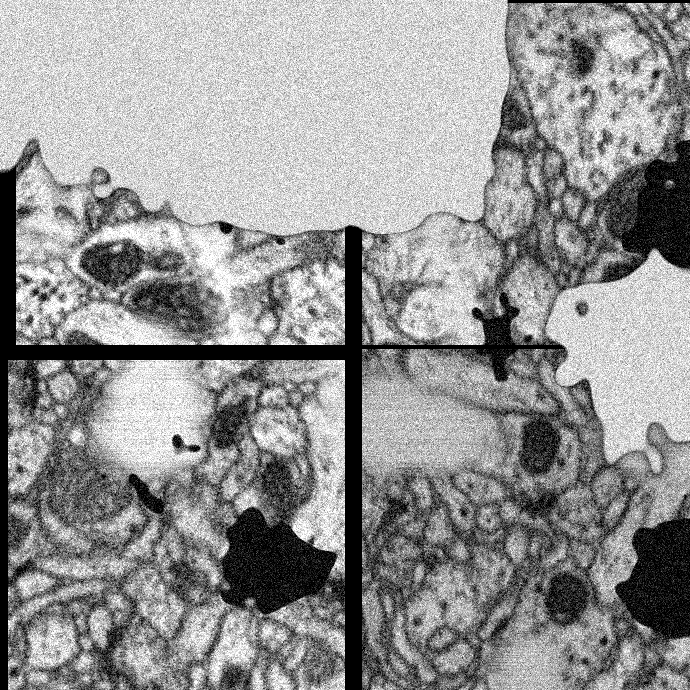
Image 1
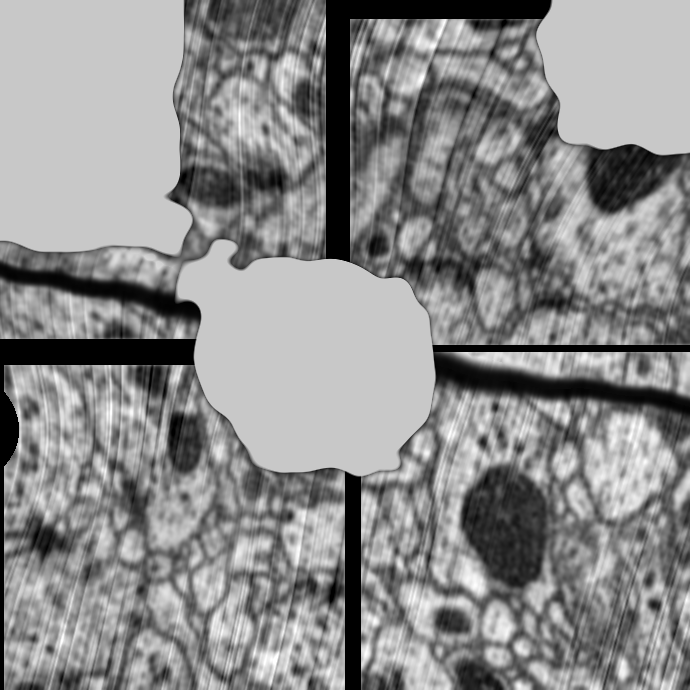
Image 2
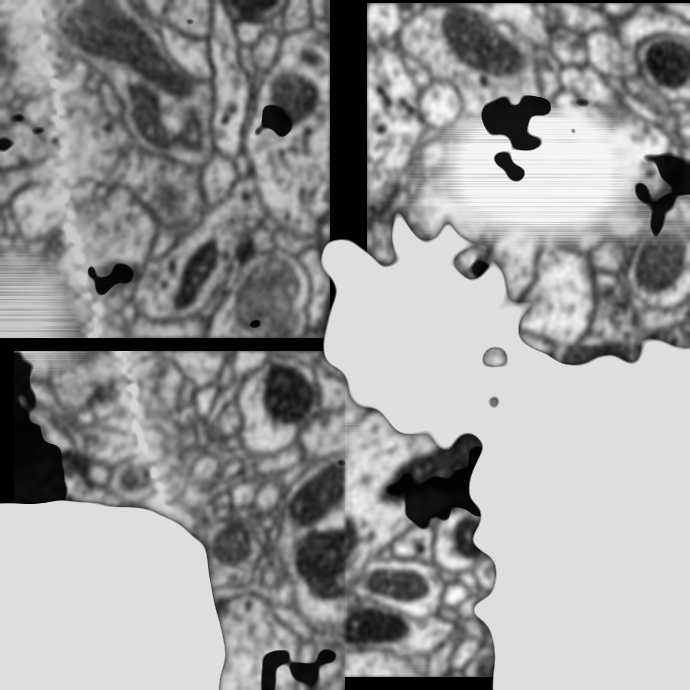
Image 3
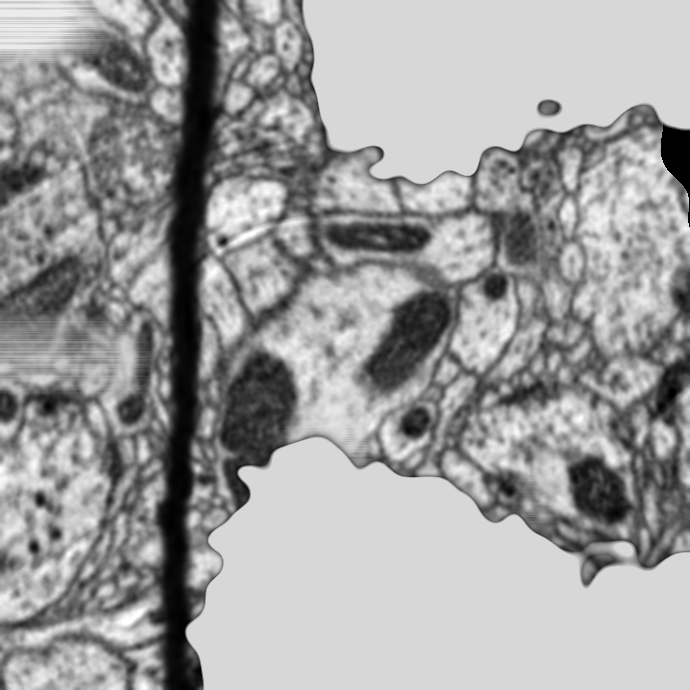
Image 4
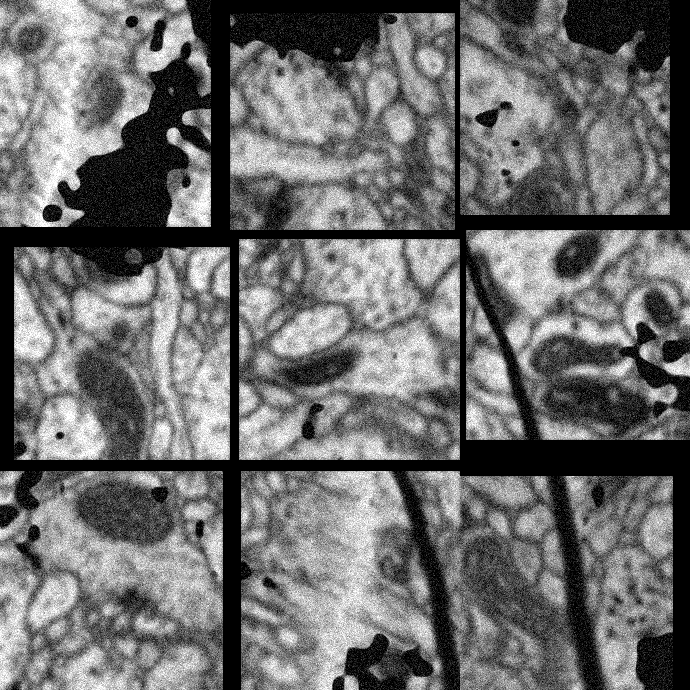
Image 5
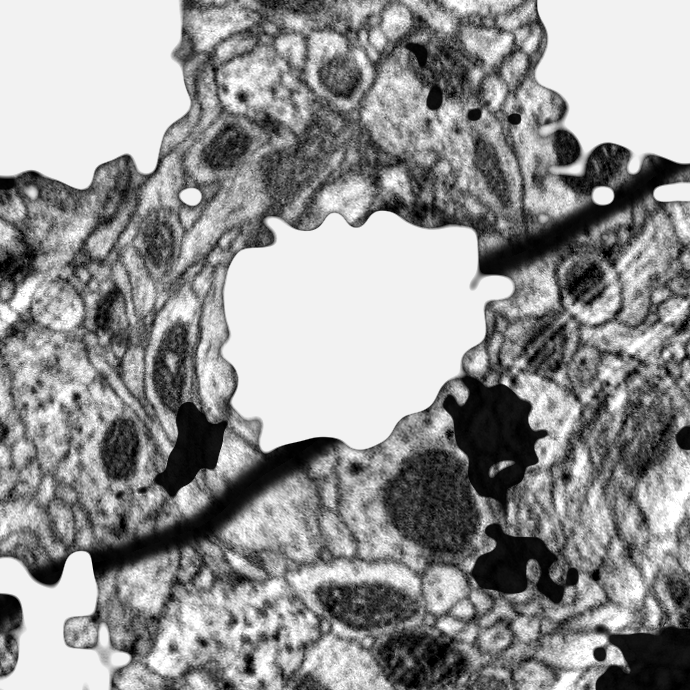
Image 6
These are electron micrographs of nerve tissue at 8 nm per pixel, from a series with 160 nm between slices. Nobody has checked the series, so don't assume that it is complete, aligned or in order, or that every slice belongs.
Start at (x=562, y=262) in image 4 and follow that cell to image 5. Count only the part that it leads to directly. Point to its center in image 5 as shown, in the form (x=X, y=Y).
(x=159, y=445)

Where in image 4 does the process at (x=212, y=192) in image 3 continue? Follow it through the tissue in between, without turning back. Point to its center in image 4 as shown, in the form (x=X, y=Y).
(x=169, y=103)

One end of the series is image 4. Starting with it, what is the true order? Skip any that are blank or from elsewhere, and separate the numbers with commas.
4, 3, 5, 1, 6, 2

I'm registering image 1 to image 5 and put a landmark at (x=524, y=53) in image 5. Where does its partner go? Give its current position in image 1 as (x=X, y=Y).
(x=617, y=28)

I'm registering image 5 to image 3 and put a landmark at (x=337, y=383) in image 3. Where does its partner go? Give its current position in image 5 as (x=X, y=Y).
(x=248, y=394)

